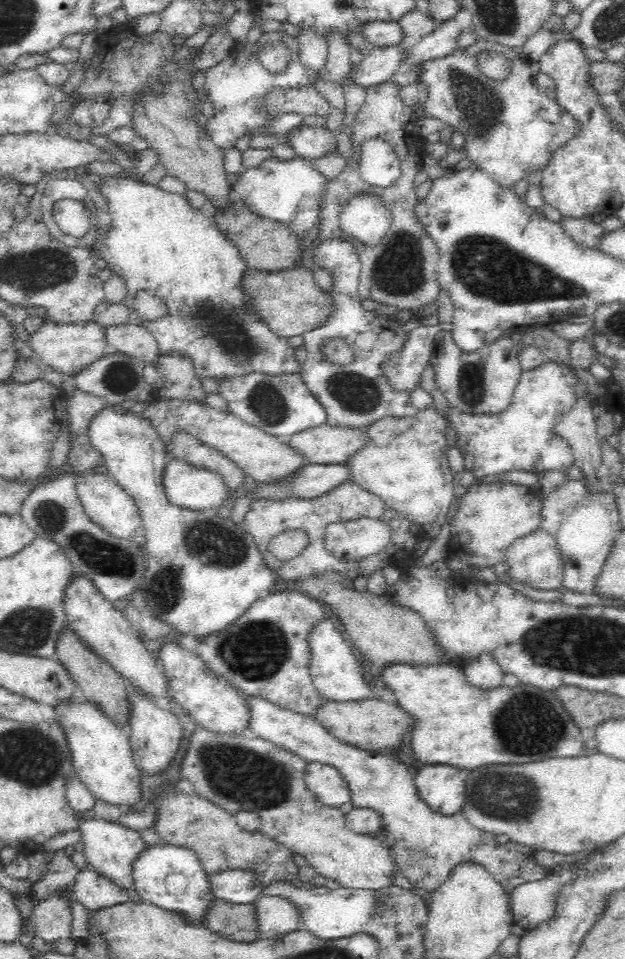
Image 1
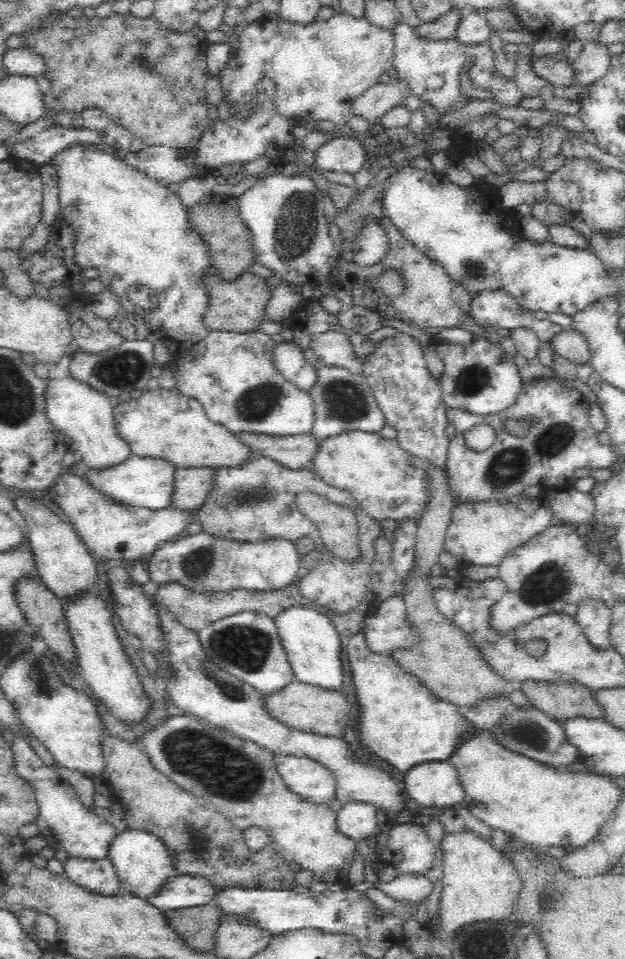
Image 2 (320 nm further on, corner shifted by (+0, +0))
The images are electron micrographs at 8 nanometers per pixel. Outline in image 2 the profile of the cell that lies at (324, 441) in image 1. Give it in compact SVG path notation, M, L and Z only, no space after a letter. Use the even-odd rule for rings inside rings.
M242 432L238 437L258 456L271 458L292 470L312 469L314 458L320 452L320 440L314 433L267 435Z

